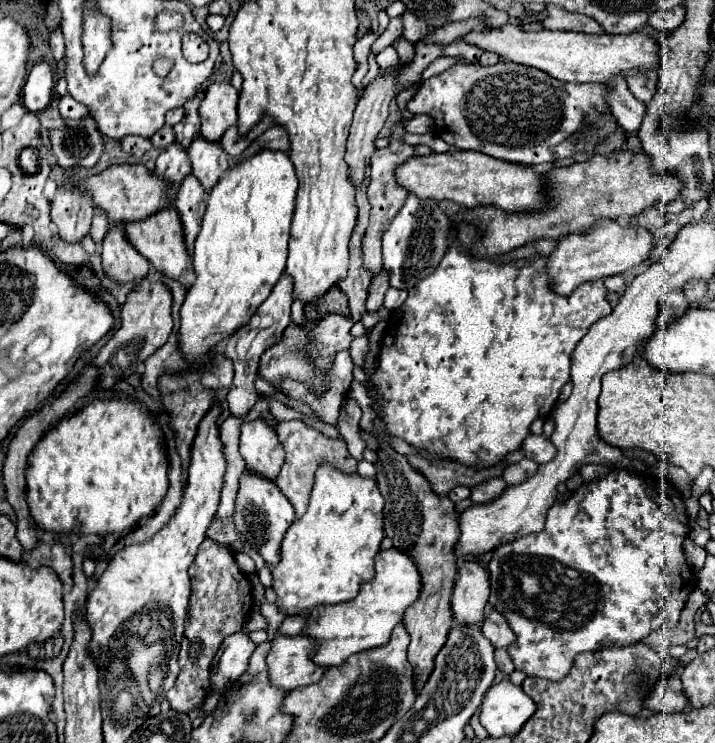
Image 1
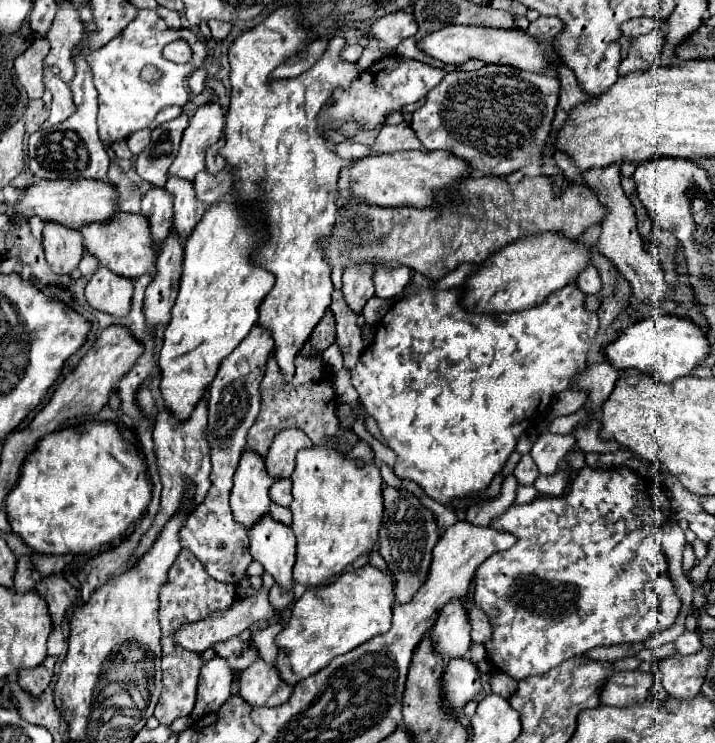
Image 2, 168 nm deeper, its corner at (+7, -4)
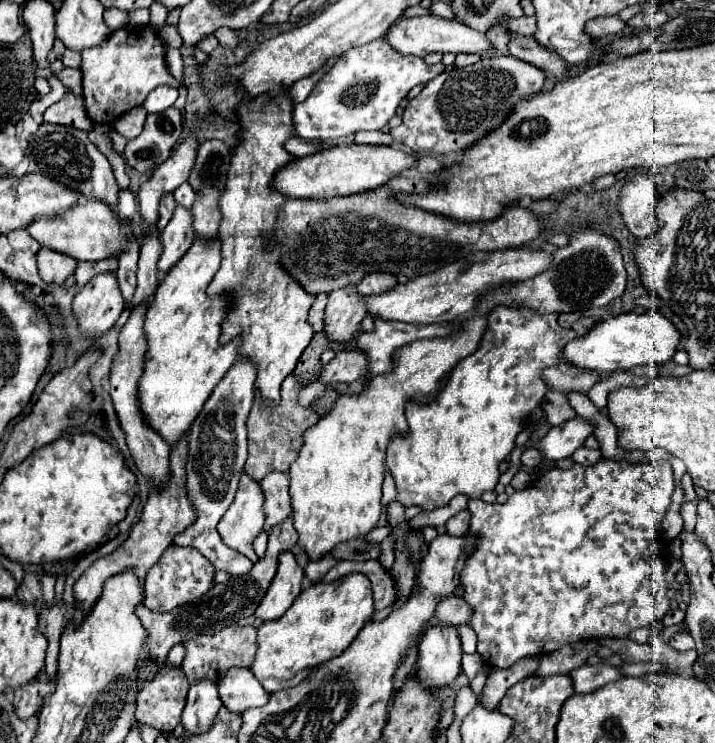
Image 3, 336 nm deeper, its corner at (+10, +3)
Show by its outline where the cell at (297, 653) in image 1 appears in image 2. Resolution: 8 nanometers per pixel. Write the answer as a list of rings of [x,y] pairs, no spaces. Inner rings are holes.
[[[261,658],[239,676],[239,696],[251,706],[281,706],[293,692],[293,686],[281,684],[277,670]]]

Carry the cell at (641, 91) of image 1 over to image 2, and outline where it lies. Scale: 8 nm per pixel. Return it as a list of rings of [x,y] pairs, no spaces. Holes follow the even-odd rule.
[[[657,26],[653,32],[645,34],[645,36],[635,38],[629,48],[627,58],[621,60],[621,64],[619,64],[619,74],[625,76],[635,70],[651,68],[653,62],[659,58],[663,44],[665,44],[665,30],[661,26]]]

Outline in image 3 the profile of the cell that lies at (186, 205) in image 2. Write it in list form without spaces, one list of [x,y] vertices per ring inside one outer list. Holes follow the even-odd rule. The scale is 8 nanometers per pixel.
[[[176,205],[174,217],[166,225],[166,229],[162,231],[164,251],[160,255],[158,269],[168,271],[172,265],[176,265],[176,261],[186,253],[186,249],[192,245],[192,241],[194,241],[192,213],[190,213],[190,209]]]

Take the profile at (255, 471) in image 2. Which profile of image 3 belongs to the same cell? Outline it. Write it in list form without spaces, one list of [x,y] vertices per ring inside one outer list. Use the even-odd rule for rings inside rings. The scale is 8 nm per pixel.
[[[242,473],[238,493],[218,523],[222,541],[228,547],[244,553],[250,561],[258,561],[252,543],[264,529],[264,521],[264,491],[258,481]]]

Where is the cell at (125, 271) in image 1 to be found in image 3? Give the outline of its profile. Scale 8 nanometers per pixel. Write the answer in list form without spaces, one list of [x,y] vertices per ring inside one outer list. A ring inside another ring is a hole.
[[[100,273],[74,297],[74,313],[84,335],[102,335],[114,327],[124,307],[116,273]]]

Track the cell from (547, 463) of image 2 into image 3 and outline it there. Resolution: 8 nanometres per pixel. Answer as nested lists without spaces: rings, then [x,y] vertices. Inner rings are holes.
[[[576,417],[558,427],[550,427],[550,431],[540,439],[538,449],[546,461],[558,461],[570,457],[578,447],[582,447],[590,433],[592,425]]]

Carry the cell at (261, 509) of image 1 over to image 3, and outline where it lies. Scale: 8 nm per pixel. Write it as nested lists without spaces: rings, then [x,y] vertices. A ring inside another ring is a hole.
[[[290,551],[280,553],[278,573],[270,589],[266,591],[266,597],[260,601],[256,609],[256,617],[264,621],[280,619],[290,609],[298,593],[302,591],[302,577],[304,577],[304,571],[296,565],[294,555]]]

